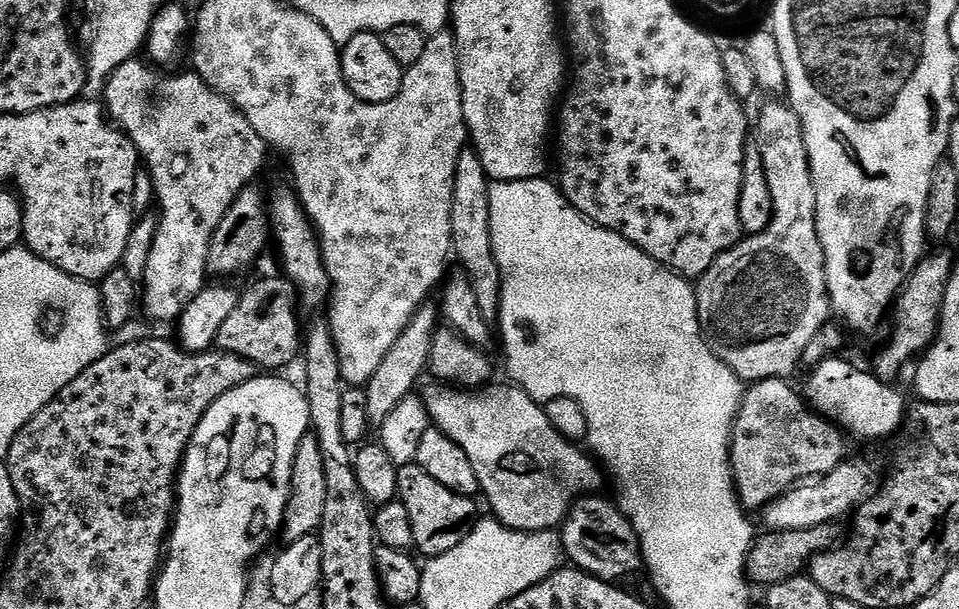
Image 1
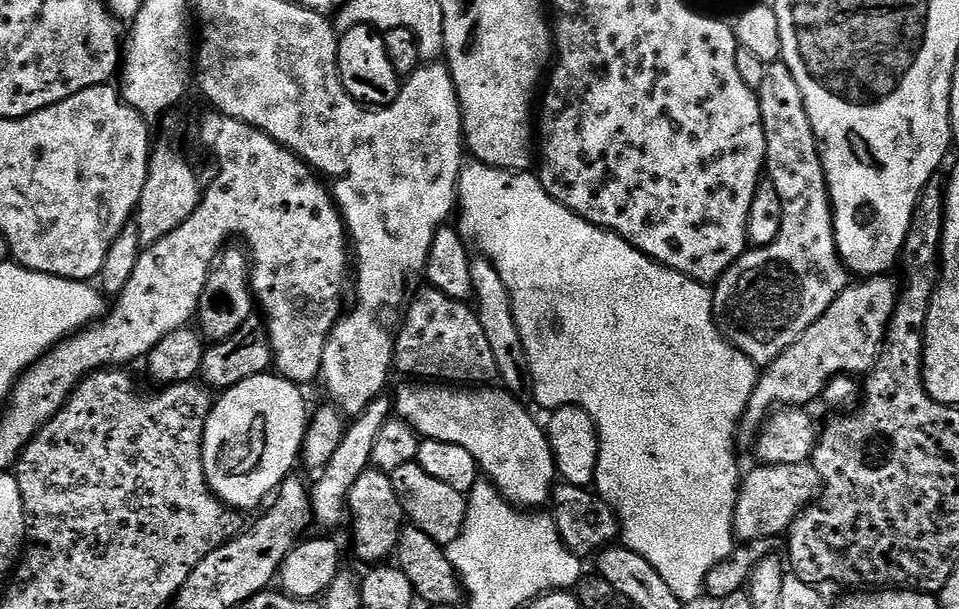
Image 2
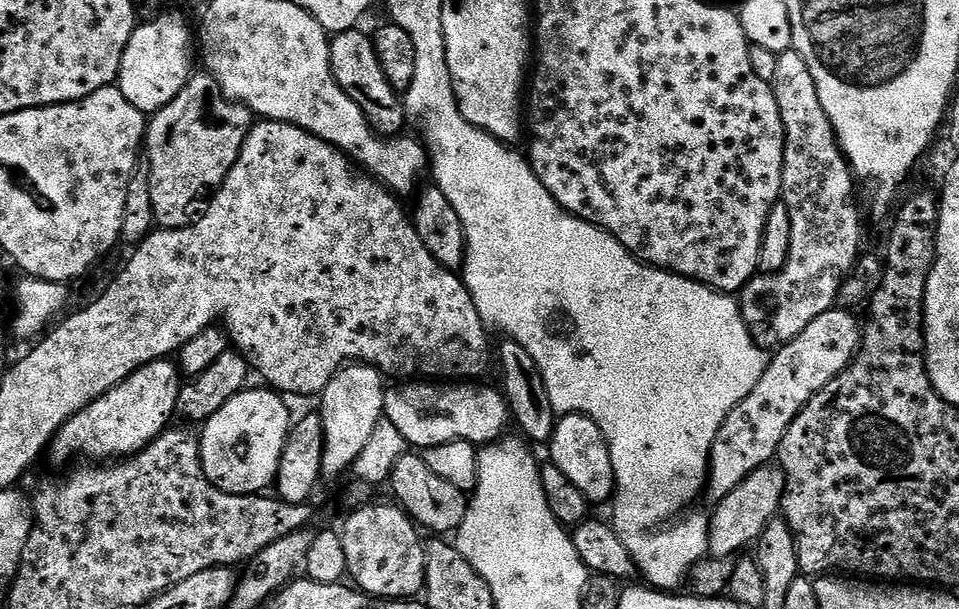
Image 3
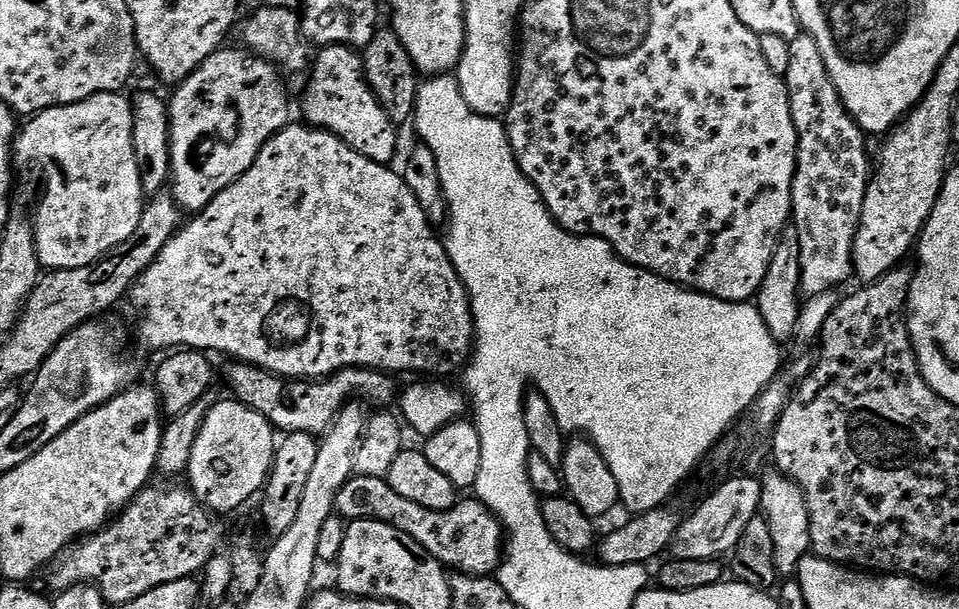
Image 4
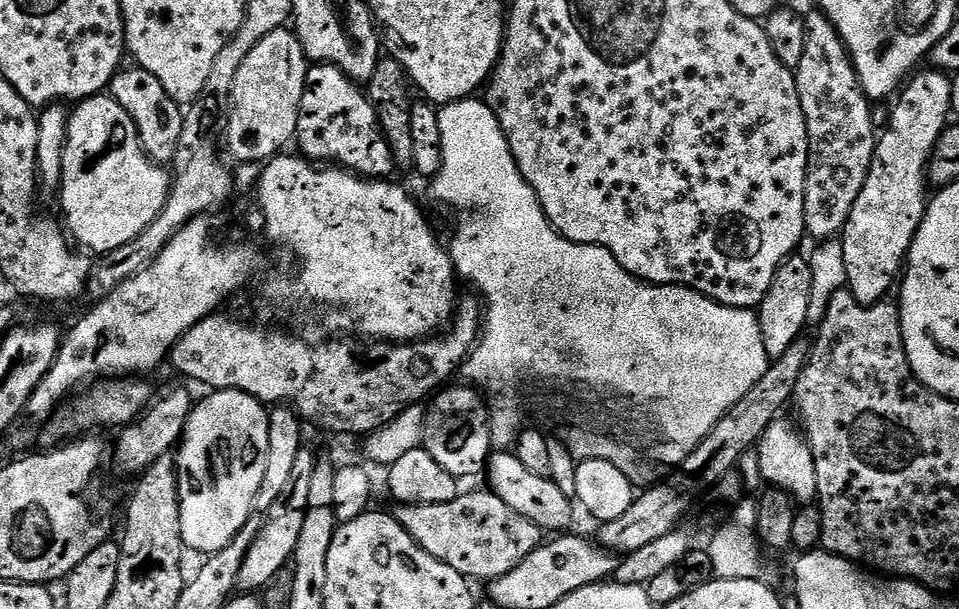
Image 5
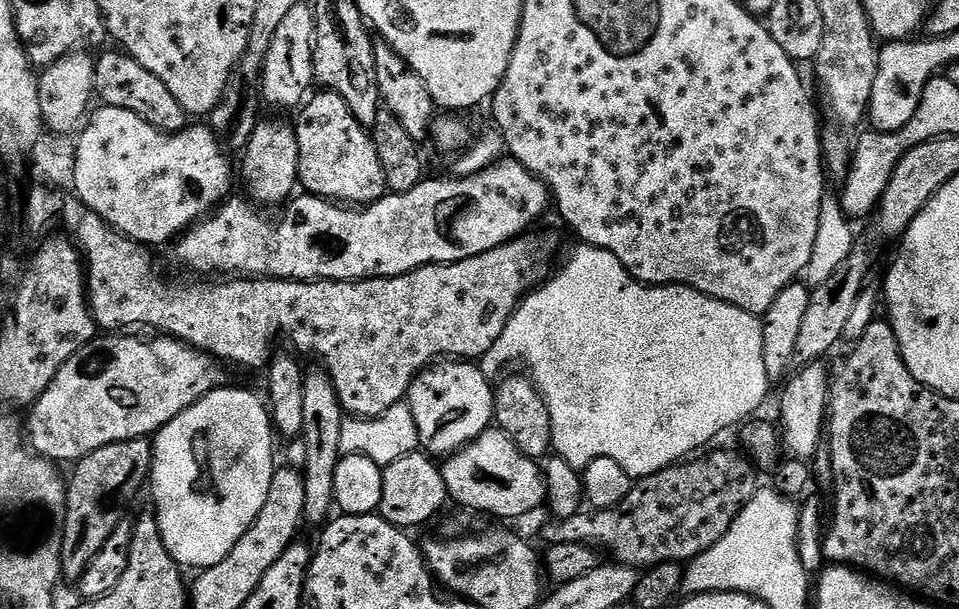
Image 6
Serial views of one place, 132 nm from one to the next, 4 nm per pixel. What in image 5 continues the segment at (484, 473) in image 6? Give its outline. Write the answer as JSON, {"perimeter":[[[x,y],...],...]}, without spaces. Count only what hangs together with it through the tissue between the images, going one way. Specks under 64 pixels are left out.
{"perimeter":[[[493,451],[486,465],[487,476],[487,487],[490,491],[498,494],[498,498],[502,498],[506,506],[518,510],[522,518],[530,518],[530,522],[544,529],[545,533],[564,534],[571,529],[568,527],[572,524],[573,501],[566,494],[562,494],[562,490],[558,490],[558,486],[554,486],[554,482],[548,477],[526,470],[526,466],[522,466],[522,462],[518,462],[518,458],[511,451]]]}

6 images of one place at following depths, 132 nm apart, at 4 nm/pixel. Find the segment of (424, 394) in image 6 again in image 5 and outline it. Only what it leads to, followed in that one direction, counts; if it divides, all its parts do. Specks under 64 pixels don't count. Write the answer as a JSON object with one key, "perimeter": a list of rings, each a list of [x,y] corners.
{"perimeter":[[[445,387],[431,397],[427,405],[422,446],[446,470],[457,478],[476,476],[485,471],[486,465],[494,451],[492,430],[488,418],[488,409],[481,393],[475,387]]]}

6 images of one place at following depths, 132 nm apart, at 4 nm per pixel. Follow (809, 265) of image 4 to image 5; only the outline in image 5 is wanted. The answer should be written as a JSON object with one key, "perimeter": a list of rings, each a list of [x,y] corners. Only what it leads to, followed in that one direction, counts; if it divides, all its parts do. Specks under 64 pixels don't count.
{"perimeter":[[[812,10],[812,13],[807,13],[806,23],[808,26],[808,34],[806,36],[806,50],[802,54],[802,62],[800,63],[800,67],[795,69],[796,74],[796,85],[798,86],[798,98],[802,102],[802,114],[806,118],[806,130],[808,131],[808,173],[806,174],[806,232],[809,237],[813,236],[813,241],[823,242],[825,240],[831,240],[833,238],[839,237],[841,233],[844,231],[844,227],[846,226],[846,222],[850,218],[850,210],[854,210],[854,202],[858,199],[858,194],[862,190],[862,186],[866,182],[866,174],[870,170],[870,162],[874,158],[874,150],[876,149],[876,141],[878,139],[877,133],[874,131],[872,133],[872,108],[873,105],[870,103],[868,95],[864,92],[863,85],[860,84],[860,78],[856,73],[856,68],[852,64],[852,55],[848,53],[848,47],[842,42],[842,38],[838,34],[838,30],[830,21],[828,21],[828,17],[824,15],[823,12],[819,10]]]}

